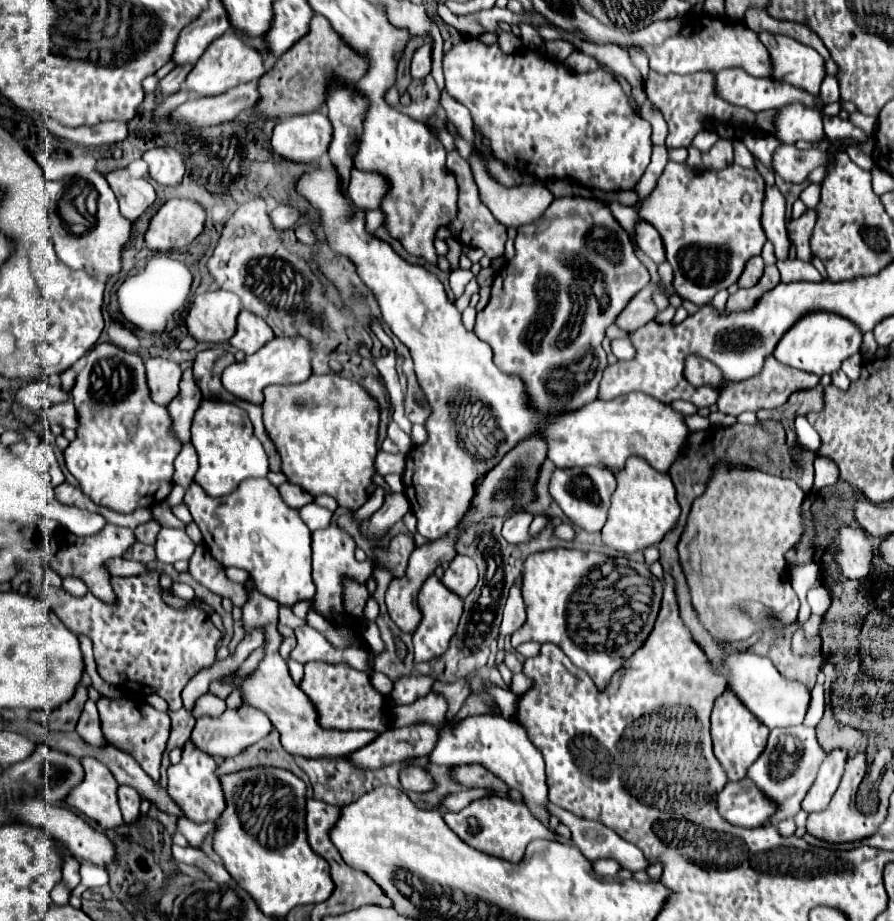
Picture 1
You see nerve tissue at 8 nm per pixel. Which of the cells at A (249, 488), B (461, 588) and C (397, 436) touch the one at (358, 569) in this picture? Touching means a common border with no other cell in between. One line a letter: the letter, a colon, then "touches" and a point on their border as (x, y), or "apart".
A: touches (311, 566)
B: apart
C: apart

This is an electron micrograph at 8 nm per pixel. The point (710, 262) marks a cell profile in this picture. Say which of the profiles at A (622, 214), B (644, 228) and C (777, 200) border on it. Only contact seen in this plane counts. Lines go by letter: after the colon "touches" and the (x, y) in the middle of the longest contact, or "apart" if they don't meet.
A: touches (638, 212)
B: touches (659, 236)
C: touches (761, 214)

